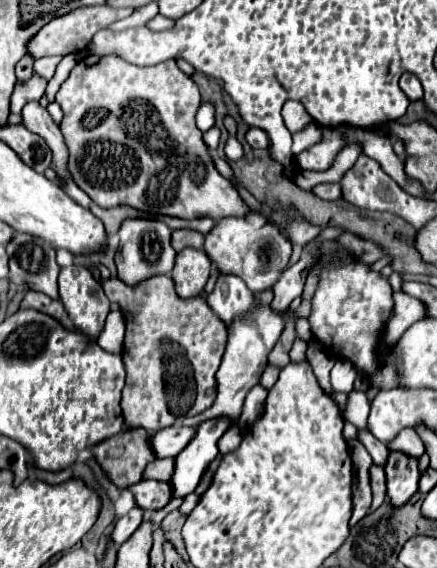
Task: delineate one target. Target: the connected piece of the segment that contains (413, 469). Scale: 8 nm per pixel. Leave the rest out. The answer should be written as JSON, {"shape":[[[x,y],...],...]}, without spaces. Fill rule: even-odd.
{"shape":[[[392,453],[388,457],[388,465],[384,471],[386,471],[390,503],[394,507],[406,505],[410,497],[418,491],[418,481],[420,481],[418,461],[402,453]]]}

